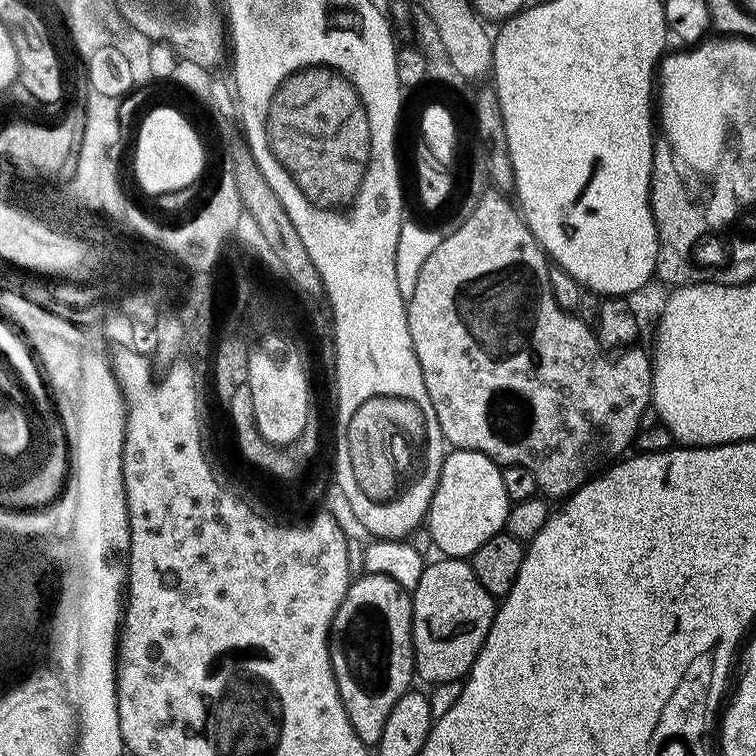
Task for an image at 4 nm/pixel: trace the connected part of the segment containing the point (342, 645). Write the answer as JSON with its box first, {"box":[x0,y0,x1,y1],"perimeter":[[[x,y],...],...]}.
{"box":[328,573,416,746],"perimeter":[[[382,573],[360,574],[349,583],[346,598],[332,619],[332,631],[328,634],[328,653],[332,659],[332,673],[354,734],[369,746],[379,745],[386,718],[394,710],[394,702],[413,687],[416,660],[412,657],[412,597],[394,578]]]}

